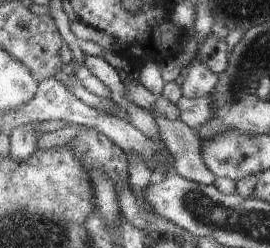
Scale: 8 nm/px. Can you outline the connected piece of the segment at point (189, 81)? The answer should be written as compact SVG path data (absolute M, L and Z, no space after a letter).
M198 56L193 60L193 64L189 64L189 68L181 85L183 95L191 99L209 97L218 84L219 76L213 73Z

